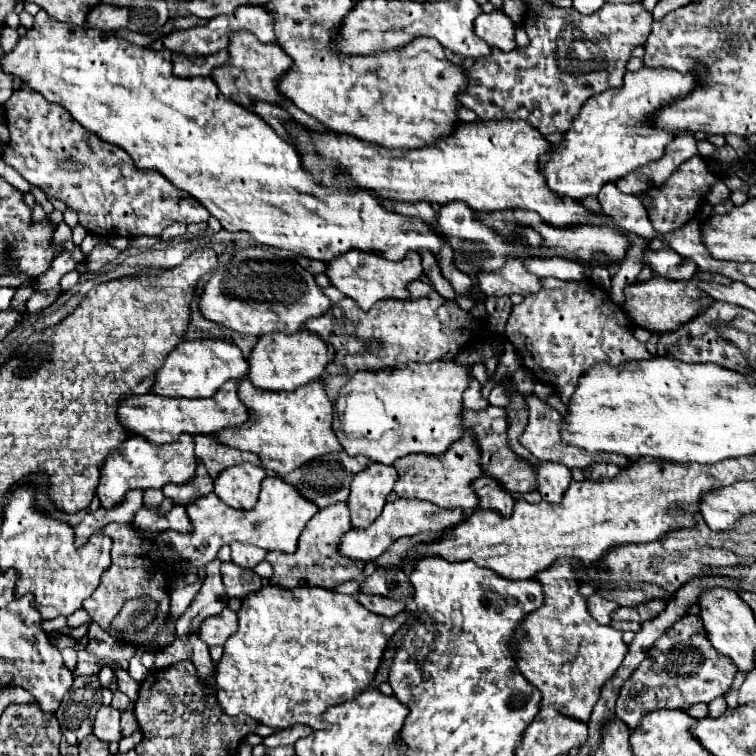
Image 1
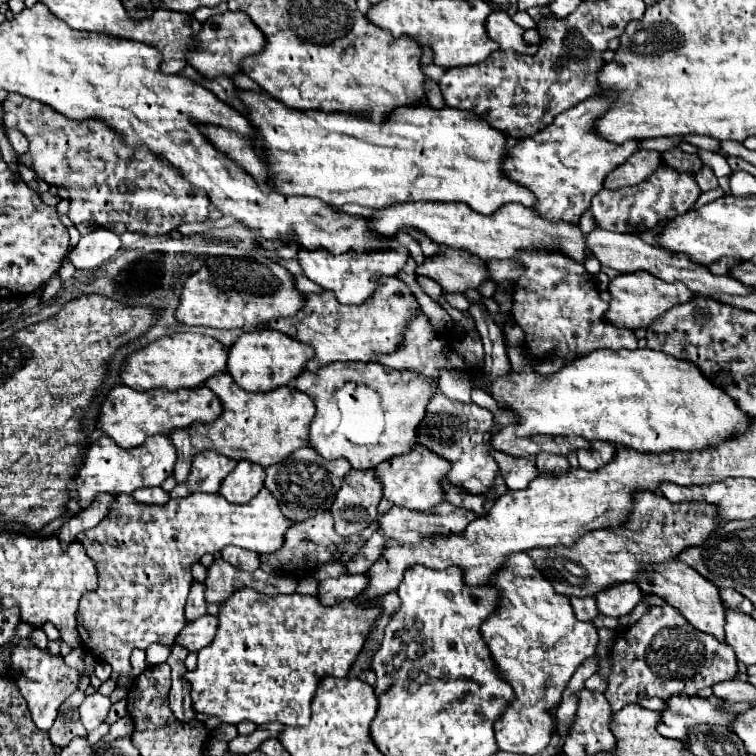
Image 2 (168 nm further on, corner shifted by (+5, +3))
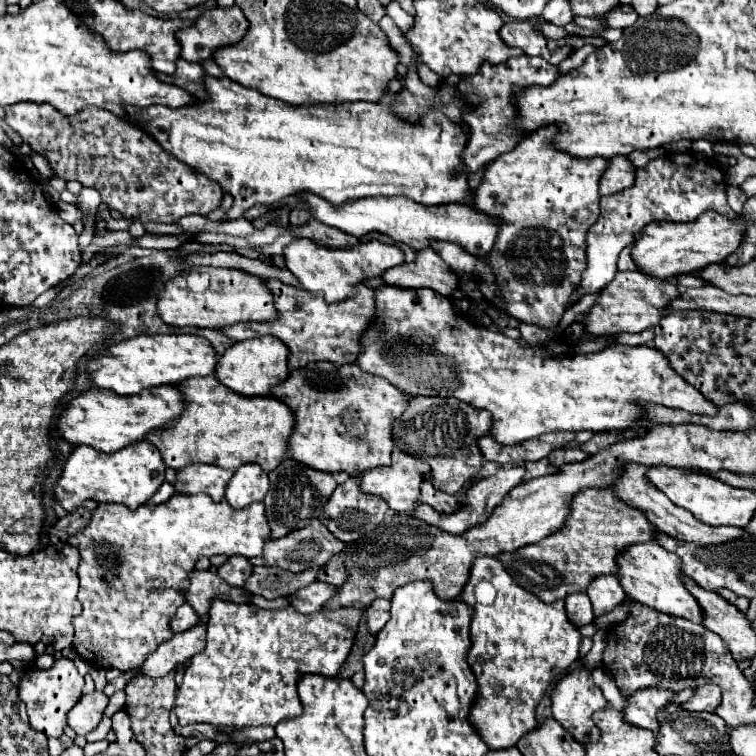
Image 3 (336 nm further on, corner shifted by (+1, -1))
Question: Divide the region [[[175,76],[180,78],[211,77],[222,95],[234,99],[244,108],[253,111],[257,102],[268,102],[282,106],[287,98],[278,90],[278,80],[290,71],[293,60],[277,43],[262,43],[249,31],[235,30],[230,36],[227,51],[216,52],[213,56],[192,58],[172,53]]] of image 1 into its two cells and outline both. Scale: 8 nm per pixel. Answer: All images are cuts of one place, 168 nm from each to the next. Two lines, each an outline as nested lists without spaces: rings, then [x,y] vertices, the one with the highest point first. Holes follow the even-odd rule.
[[[235,30],[230,36],[227,52],[229,52],[229,62],[225,66],[215,68],[211,74],[222,95],[234,99],[250,111],[253,111],[255,103],[260,101],[276,106],[282,106],[287,101],[287,98],[278,90],[277,82],[290,71],[293,60],[279,44],[262,43],[249,31]]]
[[[216,52],[213,56],[192,58],[183,54],[172,53],[175,76],[180,78],[211,77],[215,68],[225,66],[229,62],[229,52]]]

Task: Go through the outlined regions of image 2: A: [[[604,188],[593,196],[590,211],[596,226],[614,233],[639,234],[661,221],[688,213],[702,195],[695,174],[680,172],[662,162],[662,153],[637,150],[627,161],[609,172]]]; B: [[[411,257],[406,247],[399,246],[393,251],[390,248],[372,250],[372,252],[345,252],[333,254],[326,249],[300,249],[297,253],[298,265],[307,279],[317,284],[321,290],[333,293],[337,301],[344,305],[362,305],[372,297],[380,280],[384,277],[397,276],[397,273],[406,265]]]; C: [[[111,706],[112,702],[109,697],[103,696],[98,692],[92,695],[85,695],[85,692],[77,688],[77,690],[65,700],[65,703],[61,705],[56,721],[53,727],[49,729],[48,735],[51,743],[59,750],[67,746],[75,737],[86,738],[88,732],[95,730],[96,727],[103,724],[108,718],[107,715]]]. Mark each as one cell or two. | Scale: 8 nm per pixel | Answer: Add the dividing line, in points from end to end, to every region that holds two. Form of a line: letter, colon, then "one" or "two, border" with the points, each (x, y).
A: two, border (662, 162), (645, 180), (637, 184), (625, 185), (615, 189), (604, 188)
B: one
C: two, border (86, 695), (81, 701), (77, 712), (78, 718), (87, 732)

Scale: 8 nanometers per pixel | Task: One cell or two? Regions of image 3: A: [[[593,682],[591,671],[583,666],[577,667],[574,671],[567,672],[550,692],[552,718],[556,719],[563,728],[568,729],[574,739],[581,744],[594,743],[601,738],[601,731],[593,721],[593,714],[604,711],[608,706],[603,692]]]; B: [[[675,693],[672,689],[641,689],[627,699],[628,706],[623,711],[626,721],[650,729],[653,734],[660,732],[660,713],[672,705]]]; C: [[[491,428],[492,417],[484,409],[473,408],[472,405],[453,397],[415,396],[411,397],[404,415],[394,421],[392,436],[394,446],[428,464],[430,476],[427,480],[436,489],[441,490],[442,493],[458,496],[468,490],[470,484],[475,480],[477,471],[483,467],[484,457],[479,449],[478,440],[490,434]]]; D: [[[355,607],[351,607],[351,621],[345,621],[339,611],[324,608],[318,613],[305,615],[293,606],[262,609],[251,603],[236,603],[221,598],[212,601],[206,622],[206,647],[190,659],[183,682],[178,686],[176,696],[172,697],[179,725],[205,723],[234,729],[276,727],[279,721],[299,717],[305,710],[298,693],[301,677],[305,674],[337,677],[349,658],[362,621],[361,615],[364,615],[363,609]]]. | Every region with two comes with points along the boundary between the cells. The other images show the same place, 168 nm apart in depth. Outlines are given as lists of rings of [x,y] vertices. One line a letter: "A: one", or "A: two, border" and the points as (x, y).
A: one
B: one
C: one
D: one

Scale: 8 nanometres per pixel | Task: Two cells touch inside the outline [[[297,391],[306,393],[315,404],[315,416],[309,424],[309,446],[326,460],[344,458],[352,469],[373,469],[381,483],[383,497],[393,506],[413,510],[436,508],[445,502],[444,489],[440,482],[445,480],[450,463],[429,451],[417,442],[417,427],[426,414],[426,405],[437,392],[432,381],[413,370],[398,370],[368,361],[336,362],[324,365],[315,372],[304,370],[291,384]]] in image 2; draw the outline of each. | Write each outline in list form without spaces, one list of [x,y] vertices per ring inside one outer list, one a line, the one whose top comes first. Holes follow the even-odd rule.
[[[368,361],[336,362],[315,372],[304,370],[291,384],[306,393],[315,404],[315,416],[309,424],[309,446],[326,460],[344,458],[352,469],[374,469],[389,458],[405,455],[417,442],[417,427],[426,414],[426,405],[437,392],[432,381],[413,370],[398,370]]]
[[[423,445],[412,446],[405,455],[389,458],[373,469],[378,483],[381,483],[383,497],[391,501],[393,506],[401,506],[413,510],[436,508],[437,504],[445,502],[444,489],[440,482],[445,480],[450,469],[450,463],[429,451]]]

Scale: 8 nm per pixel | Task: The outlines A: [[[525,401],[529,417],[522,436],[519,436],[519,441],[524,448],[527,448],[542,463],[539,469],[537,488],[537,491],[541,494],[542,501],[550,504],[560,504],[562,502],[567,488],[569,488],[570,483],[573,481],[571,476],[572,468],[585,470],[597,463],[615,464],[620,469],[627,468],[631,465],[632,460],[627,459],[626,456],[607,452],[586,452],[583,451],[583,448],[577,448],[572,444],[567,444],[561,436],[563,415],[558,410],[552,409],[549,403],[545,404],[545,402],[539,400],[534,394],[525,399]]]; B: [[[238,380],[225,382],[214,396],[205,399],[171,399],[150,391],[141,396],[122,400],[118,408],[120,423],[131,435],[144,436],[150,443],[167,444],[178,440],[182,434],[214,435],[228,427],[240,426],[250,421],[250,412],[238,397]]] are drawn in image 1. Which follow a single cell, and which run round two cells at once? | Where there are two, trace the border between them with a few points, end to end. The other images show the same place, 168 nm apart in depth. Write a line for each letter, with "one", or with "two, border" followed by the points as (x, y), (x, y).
A: two, border (542, 464), (544, 462), (559, 462), (571, 468)
B: one

